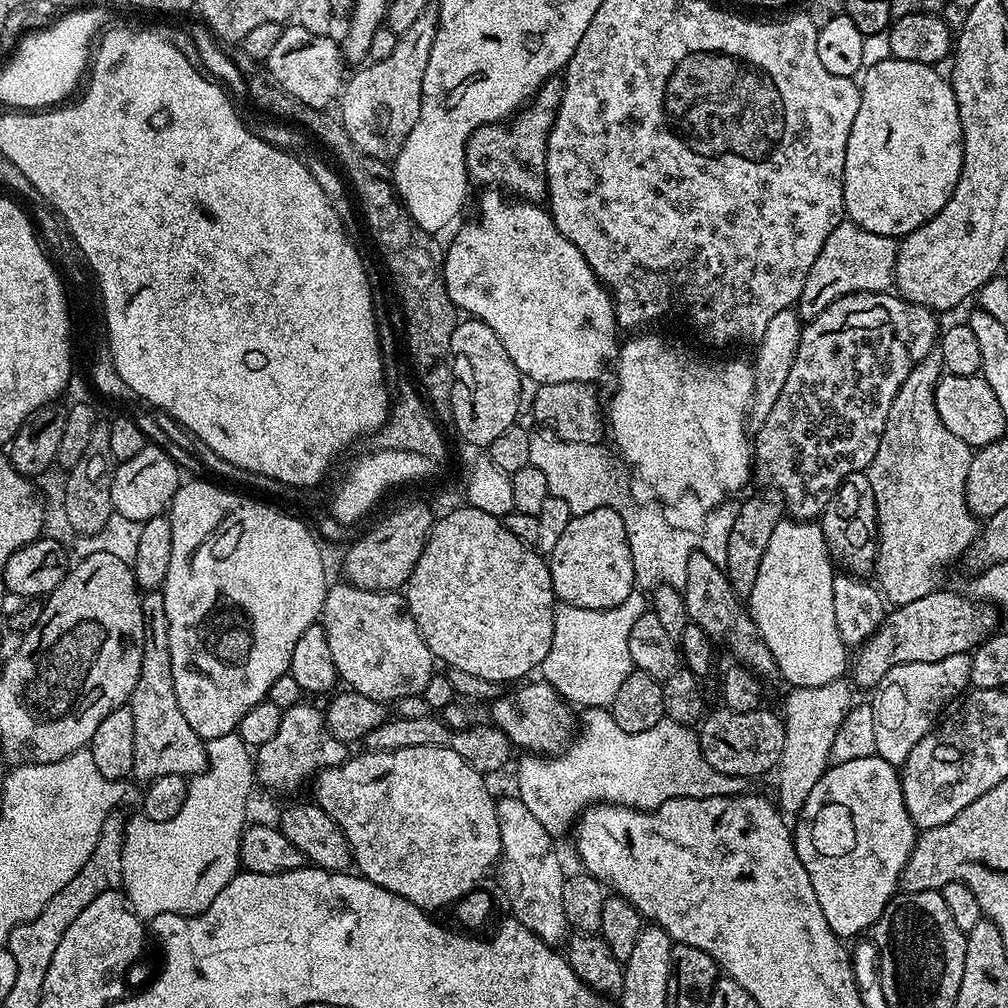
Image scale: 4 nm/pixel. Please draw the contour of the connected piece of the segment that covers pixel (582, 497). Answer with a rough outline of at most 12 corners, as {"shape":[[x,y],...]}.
{"shape":[[532,436],[530,464],[573,516],[609,507],[611,453]]}

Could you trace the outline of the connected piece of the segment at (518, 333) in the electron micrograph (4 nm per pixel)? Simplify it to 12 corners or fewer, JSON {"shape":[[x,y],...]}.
{"shape":[[485,192],[461,313],[533,385],[599,381],[616,310],[545,209]]}

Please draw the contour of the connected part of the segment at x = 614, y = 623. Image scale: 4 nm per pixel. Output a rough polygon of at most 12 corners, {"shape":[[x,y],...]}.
{"shape":[[638,588],[604,611],[557,603],[540,667],[567,703],[609,707],[634,671]]}

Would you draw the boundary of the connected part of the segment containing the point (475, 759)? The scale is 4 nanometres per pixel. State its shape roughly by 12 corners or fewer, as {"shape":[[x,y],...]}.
{"shape":[[435,715],[388,718],[376,750],[443,744],[482,774],[514,752],[495,726],[452,732]]}

